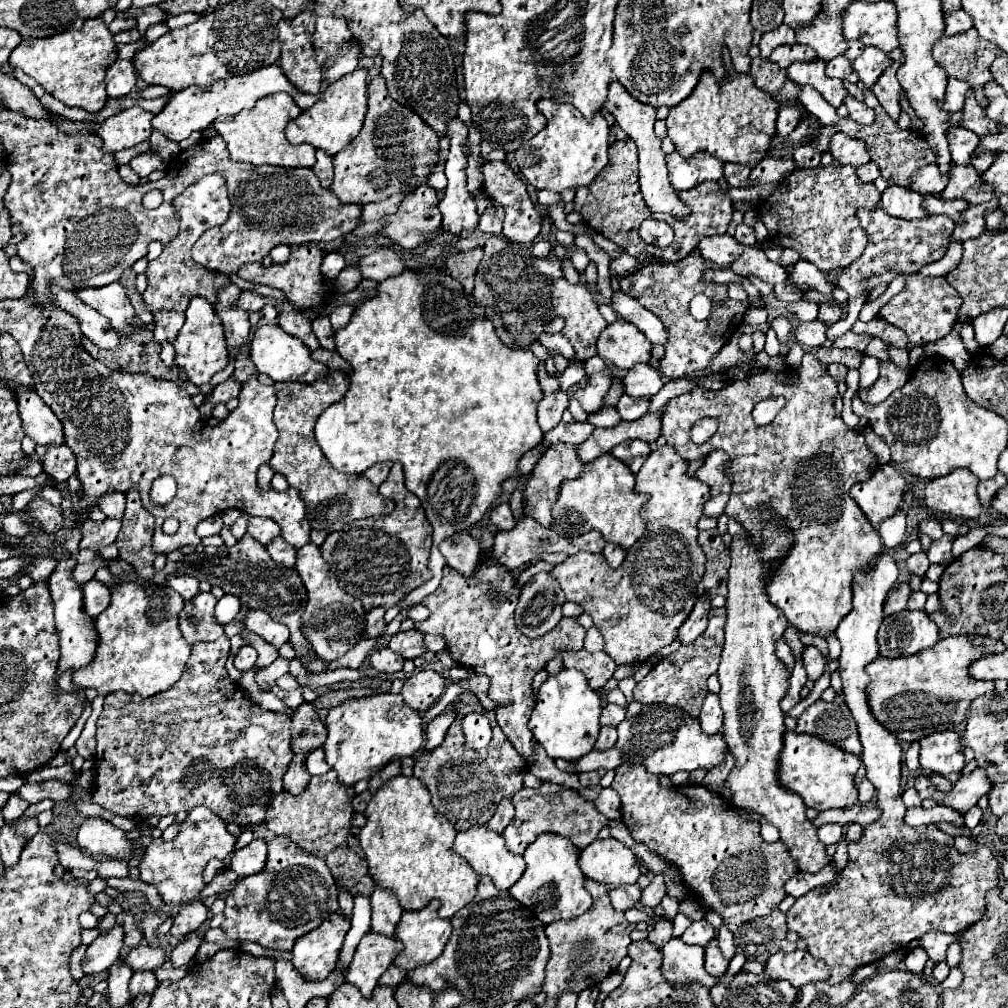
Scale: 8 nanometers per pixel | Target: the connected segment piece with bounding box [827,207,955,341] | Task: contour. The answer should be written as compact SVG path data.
M861 207L857 211L857 217L859 217L859 223L861 223L863 231L867 233L869 243L867 243L863 255L853 261L853 265L849 265L849 267L845 267L837 273L837 283L835 285L841 287L843 291L847 291L847 295L849 295L849 313L847 313L845 321L835 323L827 329L827 337L831 341L835 341L839 335L843 335L845 331L849 331L853 327L867 295L871 293L871 289L875 285L889 283L899 273L915 273L923 265L941 259L947 251L949 237L955 229L955 223L951 223L951 219L947 219L945 215L929 215L929 217L919 219L919 221L905 221L905 219L889 217L879 207L877 209Z

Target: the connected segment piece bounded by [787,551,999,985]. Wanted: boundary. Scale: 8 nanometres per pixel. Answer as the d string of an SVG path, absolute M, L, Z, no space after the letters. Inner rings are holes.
M887 551L877 555L873 567L857 571L853 577L853 609L841 619L835 631L843 647L839 669L845 703L859 729L863 745L861 759L867 767L867 779L877 789L875 807L881 811L881 817L863 827L859 841L847 845L849 859L835 887L829 891L825 887L809 891L795 901L787 915L789 931L799 933L809 953L829 965L829 985L841 983L861 965L875 963L893 951L905 949L907 943L923 933L961 933L981 919L985 891L999 883L999 863L985 845L963 855L955 849L953 837L937 825L912 827L905 823L907 807L899 791L903 751L895 735L875 721L865 695L869 683L865 665L879 657L877 629L883 619L883 601L895 585L897 575L897 563Z

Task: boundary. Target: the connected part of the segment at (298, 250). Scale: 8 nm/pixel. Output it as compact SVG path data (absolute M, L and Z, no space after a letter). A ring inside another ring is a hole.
M307 243L303 247L293 247L291 249L291 257L287 263L273 263L271 267L263 267L261 263L251 263L251 265L243 265L237 275L245 281L251 281L251 283L259 283L259 285L269 285L269 287L275 287L275 289L281 289L287 299L297 305L297 307L303 307L303 309L309 309L309 307L321 307L323 301L327 301L327 293L329 293L329 287L327 283L323 281L321 277L321 271L319 271L319 265L321 265L321 259L323 259L323 251L315 245L315 243Z

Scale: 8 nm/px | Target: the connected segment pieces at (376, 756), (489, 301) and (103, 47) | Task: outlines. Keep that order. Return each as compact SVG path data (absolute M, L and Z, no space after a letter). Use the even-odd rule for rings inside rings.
M377 693L363 699L347 699L341 705L329 709L325 725L327 725L327 741L323 745L325 759L329 767L337 771L339 781L349 787L361 779L369 779L371 775L375 775L375 771L383 769L391 761L417 755L423 749L423 741L425 741L421 715L405 705L403 695L393 695L393 693Z
M489 237L483 251L483 259L479 263L479 269L475 273L475 289L473 297L477 305L491 307L497 311L499 319L503 321L509 335L515 337L519 347L527 347L531 343L537 343L539 337L545 333L545 327L555 319L561 317L565 321L565 327L561 331L563 337L567 337L575 349L575 357L571 363L585 363L587 359L597 355L595 341L603 327L607 327L607 321L597 311L597 303L593 301L593 295L587 285L577 283L571 285L563 273L561 263L555 257L533 257L529 251L515 251L515 243L503 239L503 237Z
M95 17L85 19L83 29L79 31L65 31L45 39L25 39L13 49L9 65L33 77L47 93L51 93L67 107L79 107L89 113L97 113L107 103L103 75L109 63L115 59L117 51L113 33L107 29L101 17Z

